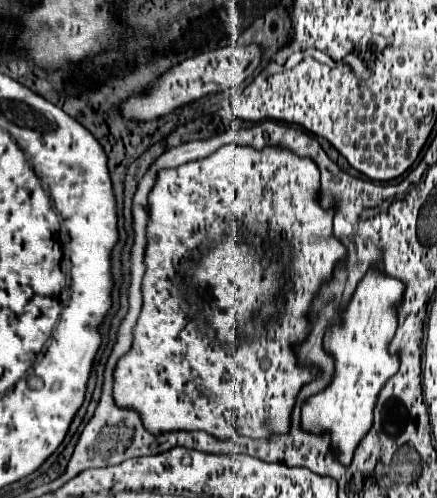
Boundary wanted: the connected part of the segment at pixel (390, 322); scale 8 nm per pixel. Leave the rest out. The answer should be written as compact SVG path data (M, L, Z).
M380 267L370 269L364 279L358 283L350 305L338 305L338 317L340 323L330 323L326 333L324 333L324 349L326 353L330 353L334 357L334 377L332 383L322 389L320 393L308 397L302 403L302 417L300 417L300 425L304 431L316 433L316 435L330 435L330 453L334 455L334 459L340 465L350 465L354 459L354 453L358 449L358 445L362 443L362 437L366 437L366 433L370 431L370 425L374 423L374 405L378 401L378 393L382 391L382 385L386 385L386 381L398 373L398 353L390 353L390 341L396 333L396 321L398 321L398 305L402 303L402 293L406 291L406 285L402 281L398 281L398 293L392 293L390 281L394 281L396 277L390 277L388 273L382 273Z

